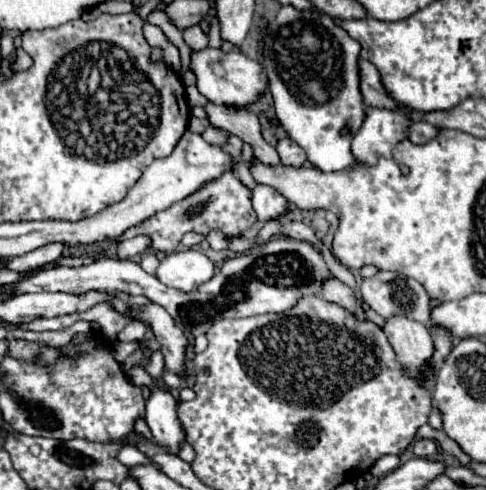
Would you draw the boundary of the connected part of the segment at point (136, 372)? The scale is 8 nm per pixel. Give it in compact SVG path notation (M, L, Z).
M133 367L127 376L137 386L155 386L155 380L151 376L146 376L146 371L141 367Z

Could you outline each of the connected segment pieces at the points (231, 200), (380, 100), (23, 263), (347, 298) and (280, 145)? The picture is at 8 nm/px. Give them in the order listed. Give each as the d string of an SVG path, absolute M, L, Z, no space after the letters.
M225 172L221 178L207 182L201 190L183 198L181 202L173 204L171 208L167 208L167 210L155 214L153 218L147 218L145 222L129 228L119 238L119 242L125 238L139 236L139 234L149 234L153 250L173 252L177 248L177 244L181 242L183 234L187 234L187 232L197 232L197 234L205 236L211 230L219 228L227 236L243 236L243 232L249 230L255 220L257 220L257 216L255 216L255 210L251 208L251 190L247 186L243 186L241 180L233 172Z
M359 58L359 74L361 74L361 96L363 96L363 104L369 108L369 106L377 106L377 108L395 108L395 102L387 96L387 90L383 88L381 84L381 78L379 78L379 72L377 68Z
M51 242L51 244L45 244L29 254L23 254L21 258L13 258L7 262L7 268L9 270L29 270L29 268L35 268L35 266L43 266L47 262L55 262L61 254L63 254L63 248L65 244L61 242Z
M329 278L329 282L325 282L325 286L321 286L321 294L323 294L325 300L335 302L335 304L347 308L351 314L355 314L357 296L355 296L355 292L353 292L347 284L343 284L341 280Z
M281 138L277 142L277 152L283 164L287 166L303 166L305 162L305 150L301 146L297 146L297 142L293 142L291 138Z

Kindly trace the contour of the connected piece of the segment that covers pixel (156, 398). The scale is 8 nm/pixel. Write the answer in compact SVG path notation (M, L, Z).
M155 386L151 388L151 396L147 400L147 414L145 414L147 426L151 428L155 440L173 454L177 454L179 444L185 442L185 434L179 424L175 404L177 402L169 390Z

